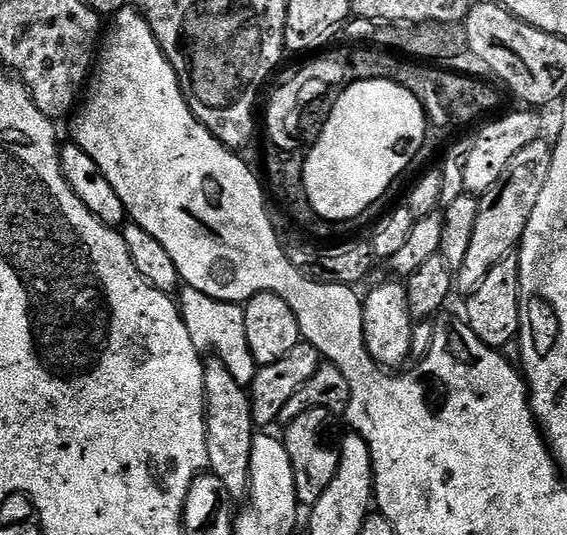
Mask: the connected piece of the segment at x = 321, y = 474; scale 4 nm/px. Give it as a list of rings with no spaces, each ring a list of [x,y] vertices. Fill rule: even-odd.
[[[330,407],[306,408],[301,417],[286,424],[287,432],[282,432],[281,435],[285,449],[289,453],[289,461],[293,465],[295,492],[300,504],[307,509],[321,500],[321,495],[332,484],[333,477],[337,474],[340,448],[337,446],[337,439],[331,436],[335,431],[335,419],[331,415],[334,414]]]

